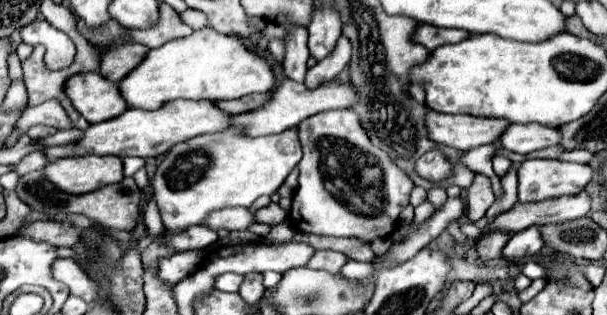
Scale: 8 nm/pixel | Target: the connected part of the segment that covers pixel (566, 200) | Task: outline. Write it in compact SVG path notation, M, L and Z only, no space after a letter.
M586 190L570 196L558 196L534 204L522 204L516 202L512 210L500 214L490 226L490 228L504 228L510 234L520 232L528 226L540 226L540 224L558 224L566 220L576 220L582 218L590 212L590 196Z

